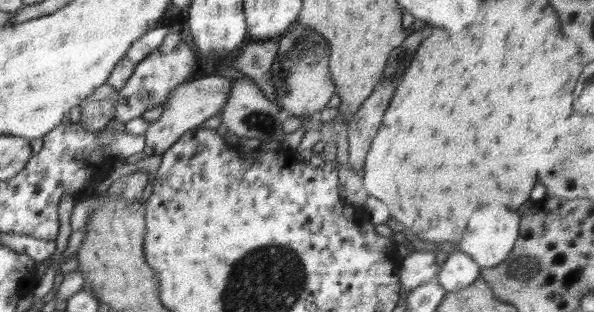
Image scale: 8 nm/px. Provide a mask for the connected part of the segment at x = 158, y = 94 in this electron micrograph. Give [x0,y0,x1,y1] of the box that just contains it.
[114,34,199,123]

